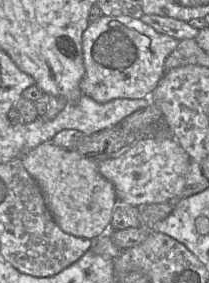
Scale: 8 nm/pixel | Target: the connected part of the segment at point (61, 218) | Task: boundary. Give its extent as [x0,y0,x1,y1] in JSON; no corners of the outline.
[21,142,117,240]

